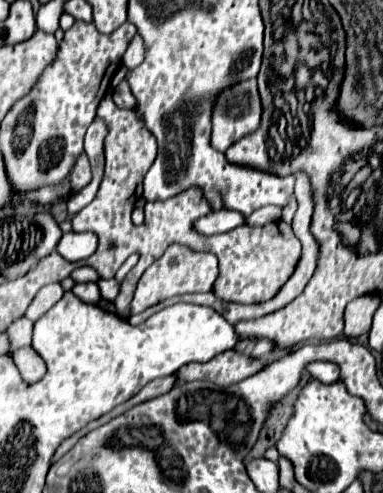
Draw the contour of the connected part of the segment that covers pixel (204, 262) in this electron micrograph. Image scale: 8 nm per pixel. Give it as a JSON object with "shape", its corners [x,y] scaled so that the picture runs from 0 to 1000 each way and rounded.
{"shape":[[[452,495],[441,499],[441,507],[431,507],[431,515],[399,531],[399,540],[389,548],[379,548],[379,556],[368,560],[358,588],[347,596],[342,621],[337,621],[337,637],[358,637],[373,633],[379,625],[452,600],[452,596],[483,596],[483,592],[551,592],[556,584],[556,568],[567,564],[567,519],[556,515],[535,515],[535,511],[509,511],[488,499],[467,499]]]}

